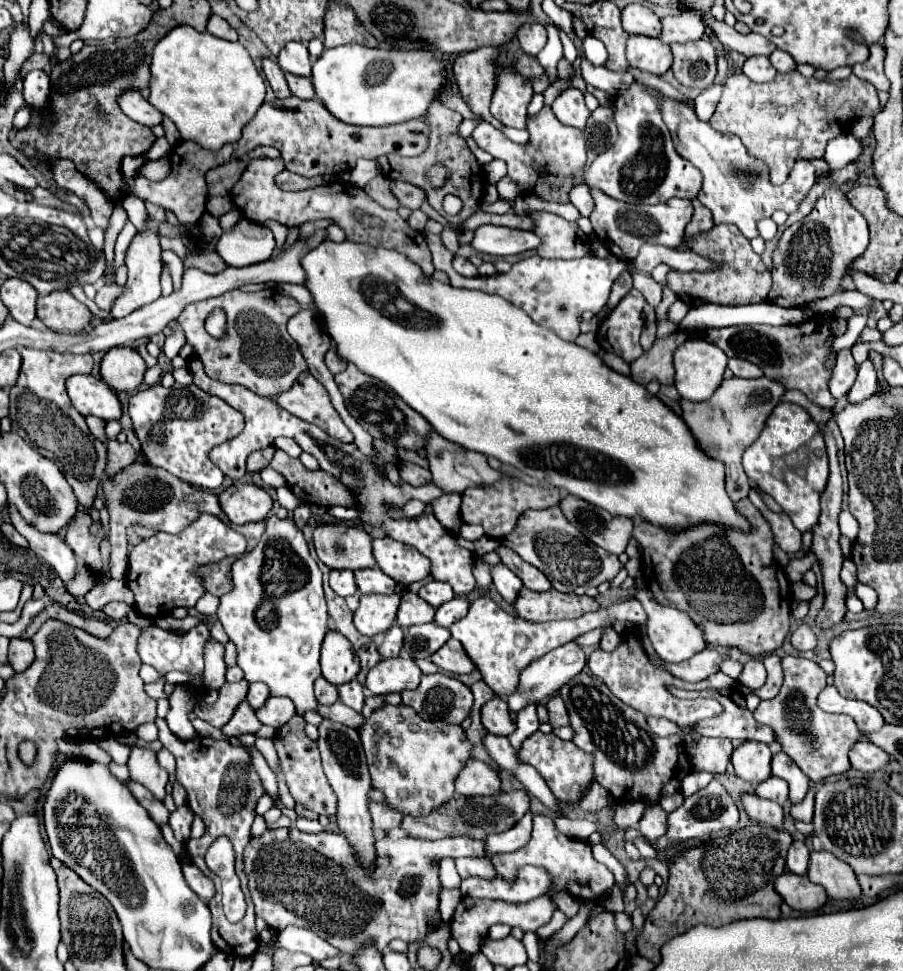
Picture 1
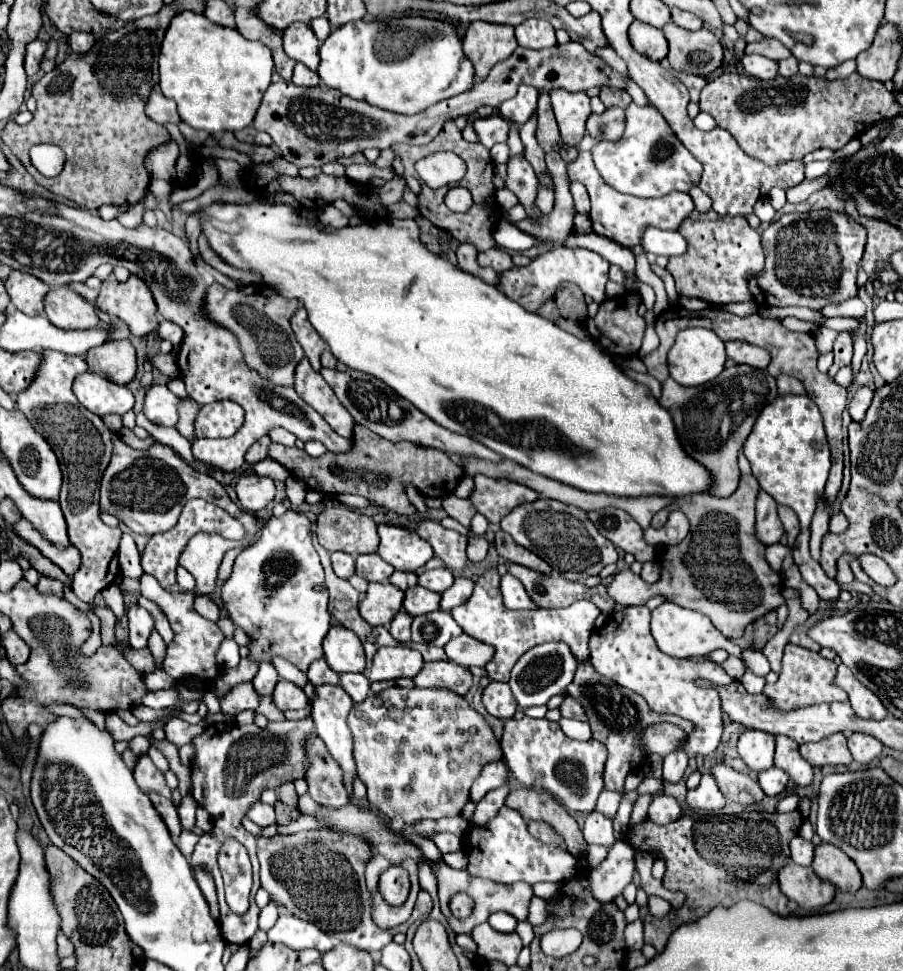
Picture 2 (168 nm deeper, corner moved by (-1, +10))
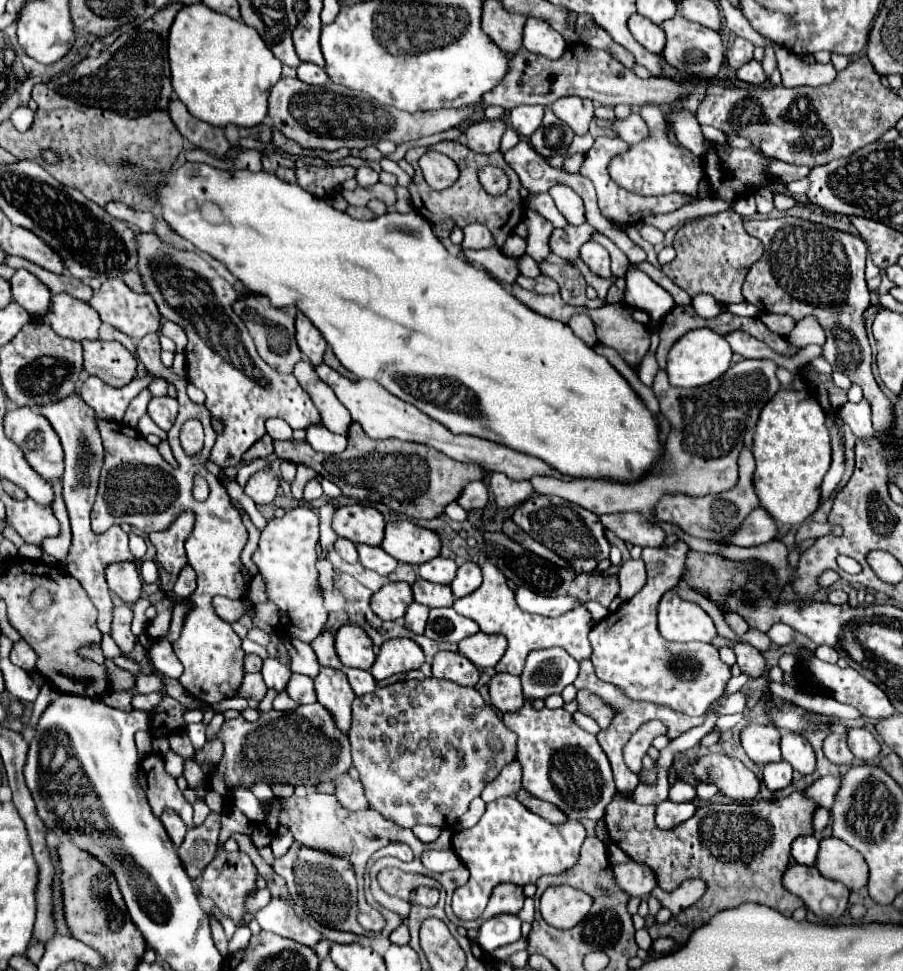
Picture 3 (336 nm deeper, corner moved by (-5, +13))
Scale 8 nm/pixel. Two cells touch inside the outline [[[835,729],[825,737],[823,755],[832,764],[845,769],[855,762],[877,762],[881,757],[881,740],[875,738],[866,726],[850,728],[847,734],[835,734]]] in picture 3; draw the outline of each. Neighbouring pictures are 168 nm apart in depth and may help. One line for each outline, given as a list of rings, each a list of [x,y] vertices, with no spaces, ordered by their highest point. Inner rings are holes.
[[[866,726],[850,728],[845,735],[857,762],[870,763],[879,760],[882,741],[875,738]]]
[[[835,729],[831,730],[830,735],[827,735],[823,740],[822,752],[832,764],[845,769],[855,764],[857,759],[849,749],[848,740],[844,732],[840,731],[841,734],[835,734],[835,731]]]

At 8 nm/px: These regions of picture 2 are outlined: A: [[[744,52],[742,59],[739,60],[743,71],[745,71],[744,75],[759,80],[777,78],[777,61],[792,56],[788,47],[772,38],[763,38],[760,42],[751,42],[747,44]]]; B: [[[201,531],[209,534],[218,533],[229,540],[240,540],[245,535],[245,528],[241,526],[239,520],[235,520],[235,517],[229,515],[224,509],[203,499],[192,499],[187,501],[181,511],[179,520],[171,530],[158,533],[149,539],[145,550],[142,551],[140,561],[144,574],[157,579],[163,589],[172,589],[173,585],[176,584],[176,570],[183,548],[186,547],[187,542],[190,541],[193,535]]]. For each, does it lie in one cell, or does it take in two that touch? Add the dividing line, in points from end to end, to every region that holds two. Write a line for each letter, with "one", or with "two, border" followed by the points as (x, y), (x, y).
A: two, border (745, 54), (760, 54), (776, 61)
B: one

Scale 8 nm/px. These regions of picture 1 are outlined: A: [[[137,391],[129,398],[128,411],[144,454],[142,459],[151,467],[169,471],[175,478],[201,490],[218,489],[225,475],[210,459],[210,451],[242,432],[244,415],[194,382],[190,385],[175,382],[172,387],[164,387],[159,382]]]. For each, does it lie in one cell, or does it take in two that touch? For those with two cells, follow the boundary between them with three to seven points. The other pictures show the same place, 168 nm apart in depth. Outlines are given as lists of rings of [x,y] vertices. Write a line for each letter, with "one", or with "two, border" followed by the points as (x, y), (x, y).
A: one

